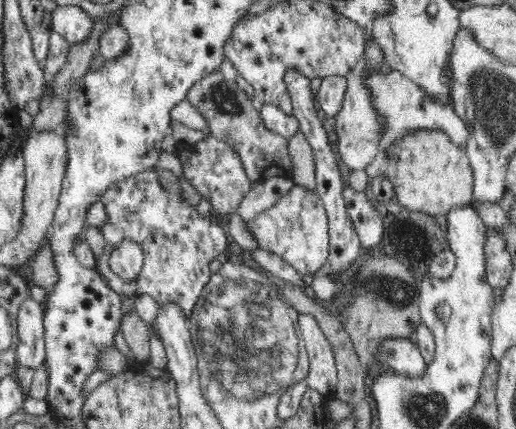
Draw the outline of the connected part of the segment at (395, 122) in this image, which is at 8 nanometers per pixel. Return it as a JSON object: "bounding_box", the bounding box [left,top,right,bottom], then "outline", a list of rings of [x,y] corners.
{"bounding_box":[364,70,471,150],"outline":[[[388,70],[387,73],[374,71],[364,77],[364,83],[371,91],[373,107],[377,111],[377,119],[381,123],[379,134],[379,150],[388,150],[394,144],[398,144],[403,137],[417,129],[435,129],[443,131],[453,144],[465,150],[471,130],[466,123],[459,118],[453,105],[440,102],[433,94],[427,94],[425,90],[409,78],[403,77],[398,71]]]}

